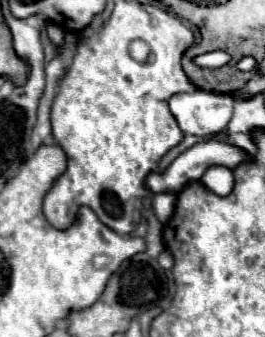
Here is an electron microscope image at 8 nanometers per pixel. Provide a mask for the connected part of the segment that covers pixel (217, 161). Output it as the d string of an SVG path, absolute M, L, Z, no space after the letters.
M214 139L202 141L178 155L176 161L166 167L166 171L152 171L146 177L146 185L152 193L178 193L188 181L198 181L208 167L236 167L246 159L246 153L238 151L238 147L230 147L228 143L218 143Z

